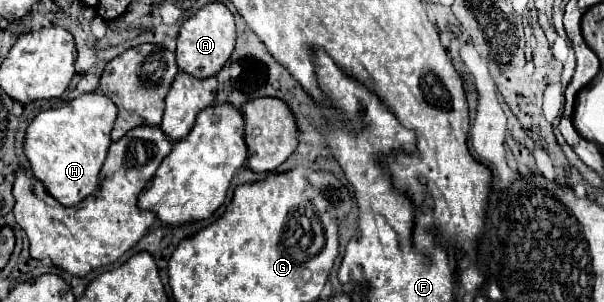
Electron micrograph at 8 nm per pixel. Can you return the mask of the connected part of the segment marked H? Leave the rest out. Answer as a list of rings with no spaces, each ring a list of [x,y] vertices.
[[[99,91],[83,93],[59,109],[41,111],[25,135],[25,155],[33,175],[65,207],[77,205],[99,187],[99,173],[111,145],[117,107]]]

